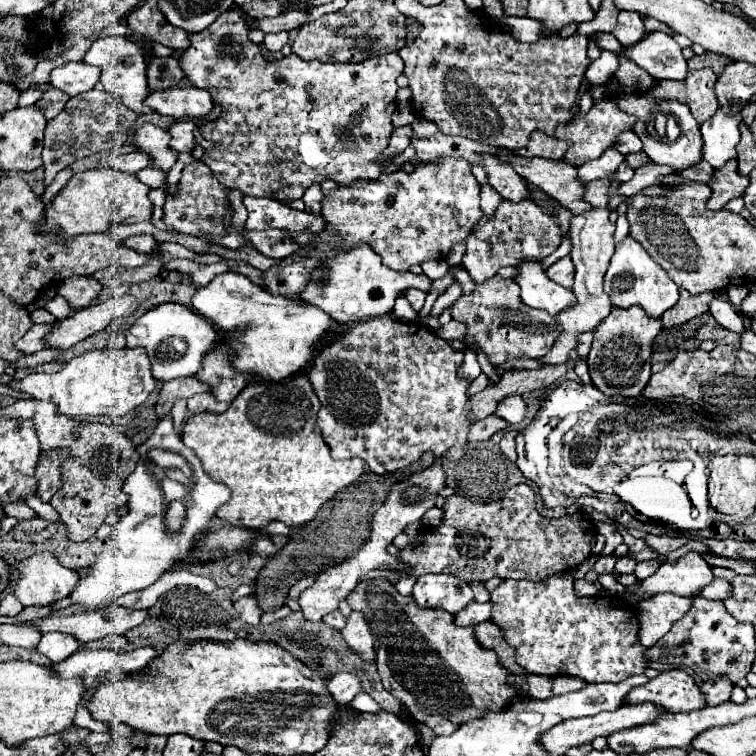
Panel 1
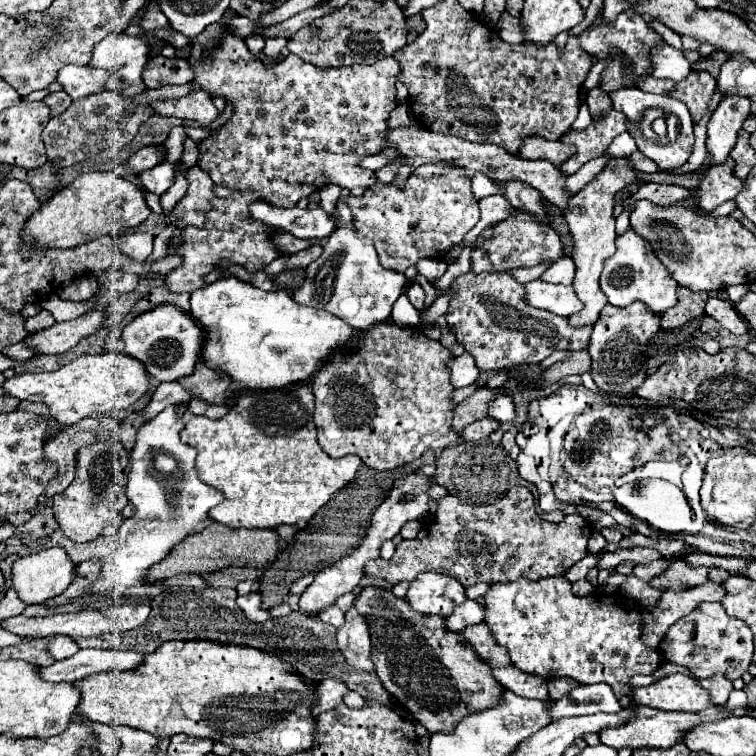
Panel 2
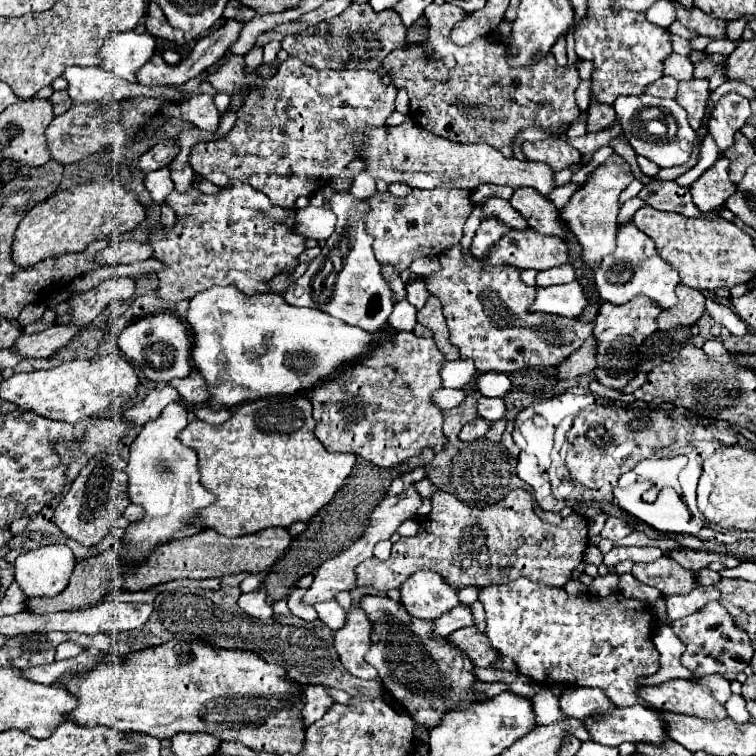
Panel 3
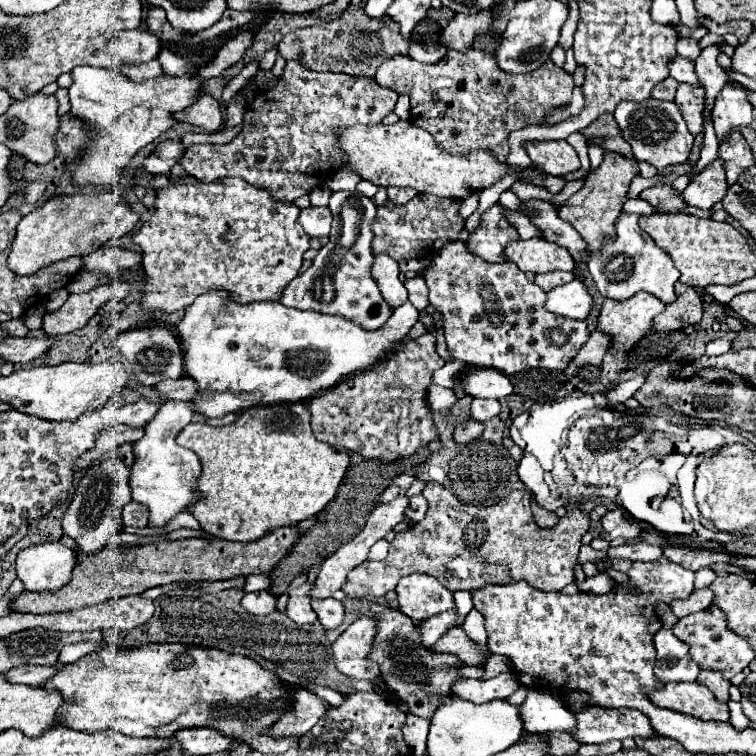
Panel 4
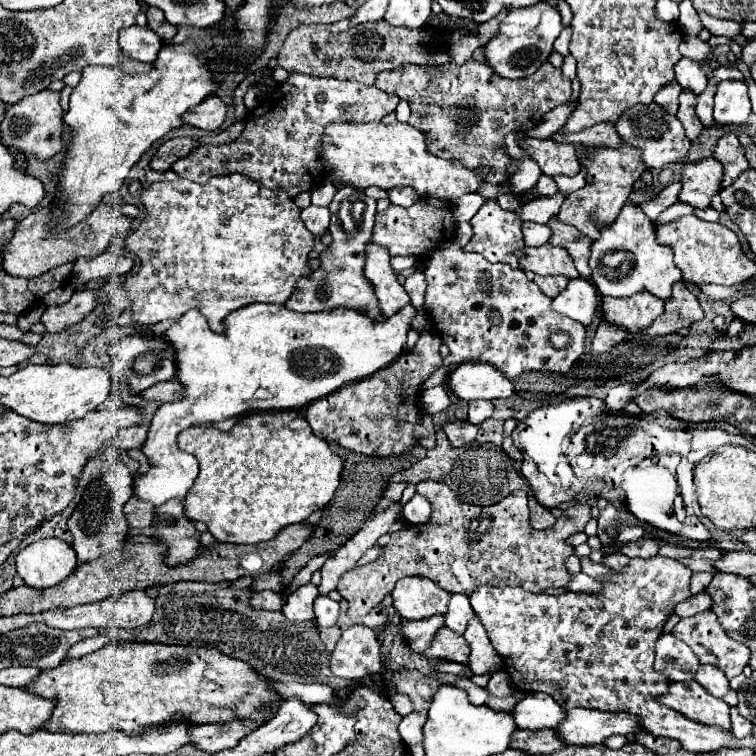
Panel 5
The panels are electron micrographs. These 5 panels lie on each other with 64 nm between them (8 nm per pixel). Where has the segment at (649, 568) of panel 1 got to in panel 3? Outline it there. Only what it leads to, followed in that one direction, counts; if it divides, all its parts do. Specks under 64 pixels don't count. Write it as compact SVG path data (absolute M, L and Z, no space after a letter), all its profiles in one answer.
M668 556L650 564L634 564L632 576L642 584L648 584L644 580L654 580L654 586L662 592L662 596L688 594L694 588L694 572L684 570Z

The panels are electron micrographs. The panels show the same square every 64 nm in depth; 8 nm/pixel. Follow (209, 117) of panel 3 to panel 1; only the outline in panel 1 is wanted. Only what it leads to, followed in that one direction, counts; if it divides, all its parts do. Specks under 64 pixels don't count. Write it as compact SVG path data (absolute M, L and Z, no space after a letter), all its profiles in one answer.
M198 88L160 90L160 92L150 94L144 100L144 104L150 106L154 112L164 114L164 116L172 116L176 120L182 120L182 118L202 120L214 108L210 94L206 90L198 90Z

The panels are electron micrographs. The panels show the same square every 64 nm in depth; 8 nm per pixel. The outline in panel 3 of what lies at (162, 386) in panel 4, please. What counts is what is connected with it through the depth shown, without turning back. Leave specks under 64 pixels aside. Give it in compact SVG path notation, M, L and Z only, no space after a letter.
M192 372L190 376L182 378L182 380L170 380L168 382L172 388L178 390L178 394L182 396L184 402L188 404L206 404L208 402L208 390L204 388L204 382L200 380L200 374Z

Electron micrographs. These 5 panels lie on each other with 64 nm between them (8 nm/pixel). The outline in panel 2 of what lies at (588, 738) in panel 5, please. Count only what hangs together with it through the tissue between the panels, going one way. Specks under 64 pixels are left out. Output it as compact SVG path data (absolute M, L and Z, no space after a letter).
M634 706L634 716L632 720L628 720L628 724L620 724L616 728L602 728L600 730L600 742L620 750L622 746L628 746L632 750L636 748L668 748L680 740L680 732L684 732L684 728L692 728L692 724L704 722L704 720L724 720L728 718L728 708L724 706L712 706L708 708L708 712L700 712L700 714L688 714L688 712L660 712L648 706Z

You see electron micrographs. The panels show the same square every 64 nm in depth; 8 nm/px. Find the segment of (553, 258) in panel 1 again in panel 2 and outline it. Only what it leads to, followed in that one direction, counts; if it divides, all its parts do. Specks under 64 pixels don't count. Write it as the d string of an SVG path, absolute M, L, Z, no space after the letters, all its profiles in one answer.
M545 260L542 264L534 267L512 268L507 272L521 284L528 283L539 278L550 266L552 262Z

